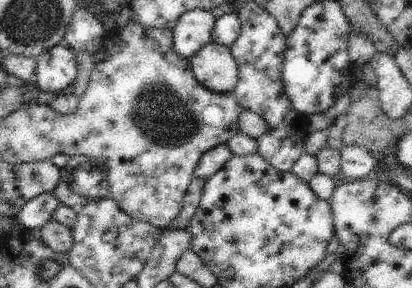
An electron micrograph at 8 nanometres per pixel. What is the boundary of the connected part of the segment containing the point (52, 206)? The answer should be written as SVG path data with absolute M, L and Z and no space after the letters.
M44 193L29 200L16 216L18 222L27 230L43 228L57 212L61 202L50 193Z

